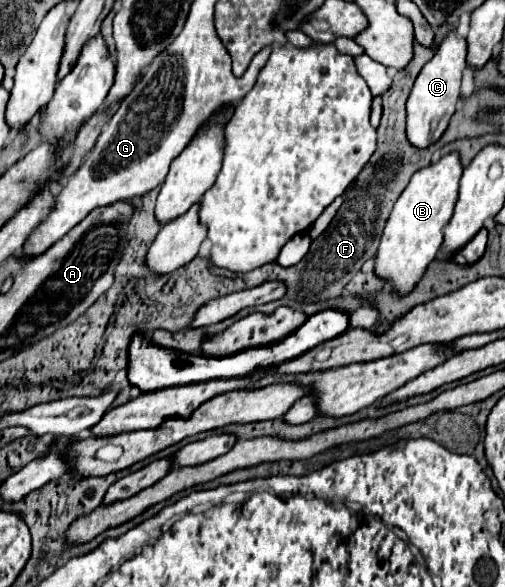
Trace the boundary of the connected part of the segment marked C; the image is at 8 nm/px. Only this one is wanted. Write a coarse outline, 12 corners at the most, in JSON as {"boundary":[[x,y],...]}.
{"boundary":[[449,30],[407,100],[407,136],[427,148],[445,132],[467,66]]}

